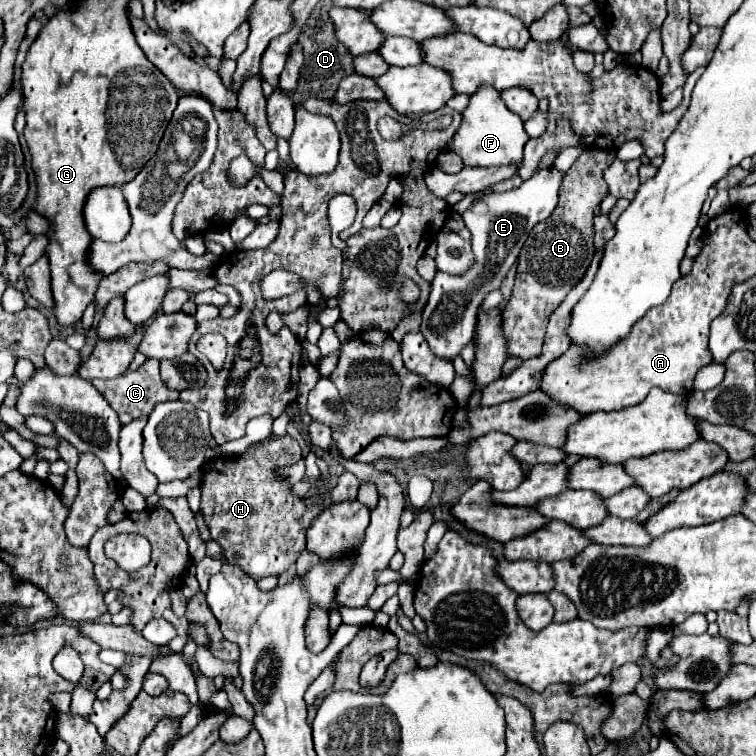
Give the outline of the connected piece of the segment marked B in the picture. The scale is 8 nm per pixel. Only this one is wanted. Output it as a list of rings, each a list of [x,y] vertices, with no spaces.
[[[586,149],[576,163],[570,167],[570,171],[566,173],[562,187],[560,187],[560,201],[558,207],[554,209],[554,215],[548,221],[538,223],[532,229],[532,235],[528,235],[520,257],[518,257],[518,273],[516,273],[516,283],[512,289],[512,295],[502,311],[502,329],[504,329],[504,337],[506,337],[506,347],[508,347],[508,357],[518,357],[522,361],[538,357],[542,351],[542,343],[544,343],[544,333],[546,333],[546,325],[550,315],[556,311],[556,307],[566,299],[566,295],[570,293],[570,289],[584,277],[584,271],[590,267],[592,259],[594,259],[594,225],[592,225],[592,217],[594,217],[594,207],[604,199],[604,195],[608,195],[608,185],[604,183],[604,169],[610,165],[616,158],[614,150],[602,149]]]

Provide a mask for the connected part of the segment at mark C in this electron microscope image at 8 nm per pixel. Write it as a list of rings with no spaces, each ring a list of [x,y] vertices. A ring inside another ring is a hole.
[[[146,359],[142,367],[138,367],[132,373],[124,373],[116,379],[110,379],[110,381],[94,379],[92,383],[104,395],[104,399],[112,405],[112,409],[118,413],[122,423],[130,423],[132,419],[136,419],[140,415],[150,415],[152,407],[156,407],[156,403],[178,399],[178,391],[172,391],[162,383],[162,379],[160,379],[160,361],[156,361],[156,359]]]

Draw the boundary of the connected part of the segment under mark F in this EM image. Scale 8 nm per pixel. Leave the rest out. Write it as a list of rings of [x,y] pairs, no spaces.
[[[480,87],[478,93],[470,97],[468,109],[462,113],[462,125],[454,133],[452,143],[448,145],[450,151],[462,157],[464,165],[468,167],[494,167],[494,165],[520,165],[524,145],[530,137],[524,131],[524,125],[520,117],[508,107],[504,107],[504,101],[500,93],[494,87]]]

